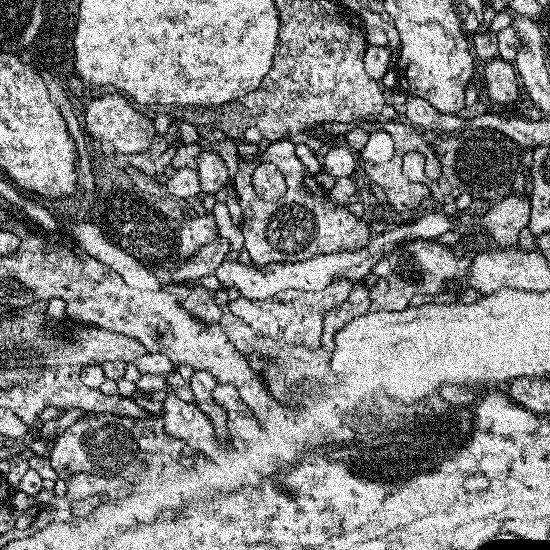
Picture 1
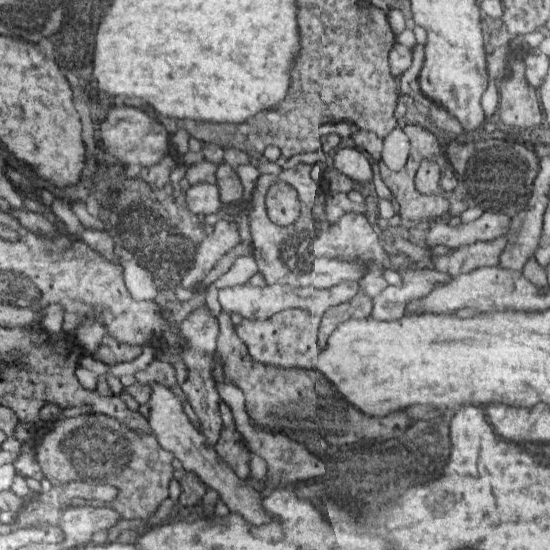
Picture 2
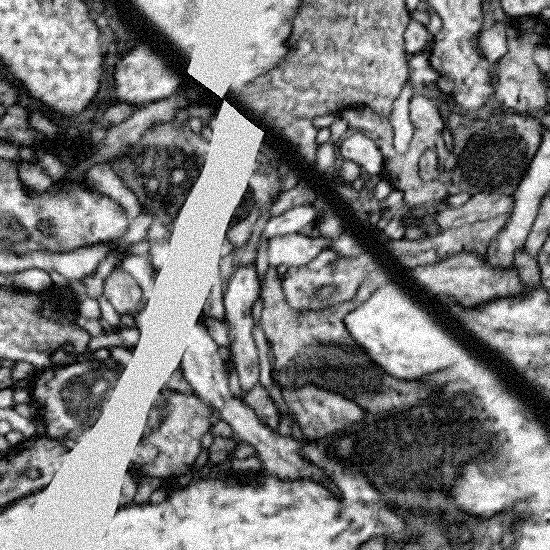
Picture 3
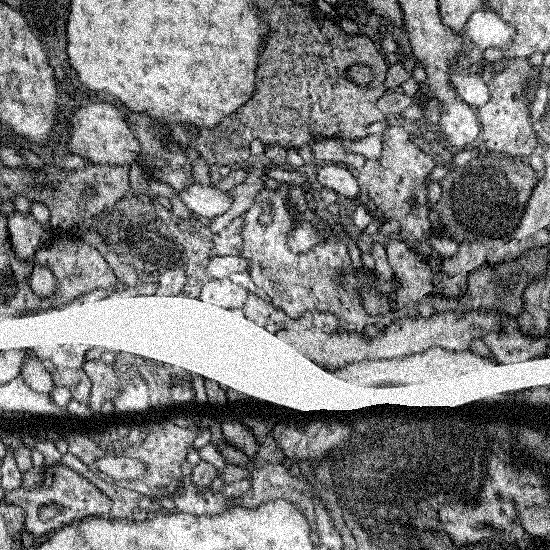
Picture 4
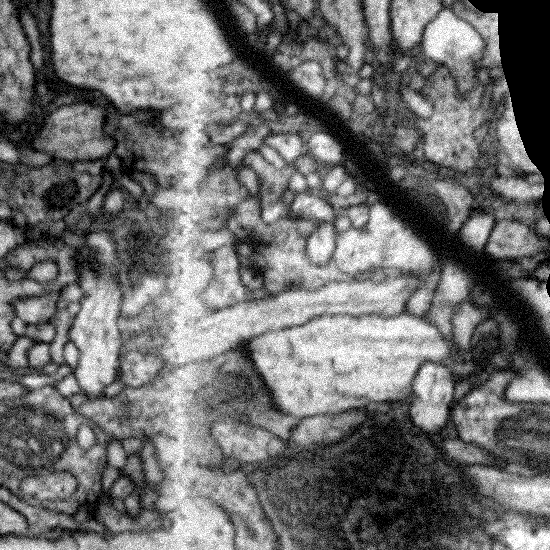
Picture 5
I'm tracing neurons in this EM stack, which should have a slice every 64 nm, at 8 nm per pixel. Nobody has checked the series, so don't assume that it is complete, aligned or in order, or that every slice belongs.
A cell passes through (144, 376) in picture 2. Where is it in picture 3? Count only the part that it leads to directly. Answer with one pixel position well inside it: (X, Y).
(221, 329)

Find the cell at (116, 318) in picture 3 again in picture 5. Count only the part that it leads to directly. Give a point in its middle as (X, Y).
(41, 333)

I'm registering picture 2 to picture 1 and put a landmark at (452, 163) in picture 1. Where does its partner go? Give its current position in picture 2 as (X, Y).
(464, 176)

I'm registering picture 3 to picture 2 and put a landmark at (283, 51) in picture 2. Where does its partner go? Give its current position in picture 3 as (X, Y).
(293, 14)

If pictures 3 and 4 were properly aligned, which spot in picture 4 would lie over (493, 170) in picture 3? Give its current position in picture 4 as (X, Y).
(484, 214)

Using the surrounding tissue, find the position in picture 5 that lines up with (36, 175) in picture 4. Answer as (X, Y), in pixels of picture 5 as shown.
(12, 175)

